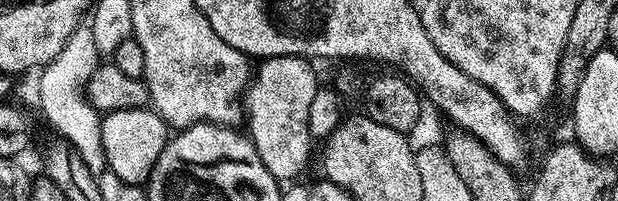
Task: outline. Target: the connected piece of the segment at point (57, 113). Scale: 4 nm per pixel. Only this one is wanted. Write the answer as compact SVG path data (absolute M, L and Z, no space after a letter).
M80 25L75 28L62 52L41 69L38 82L38 100L45 118L57 131L56 134L76 149L87 168L97 176L107 169L102 148L103 115L87 100L85 86L99 64L99 55L93 52L91 43L86 39L85 27Z

